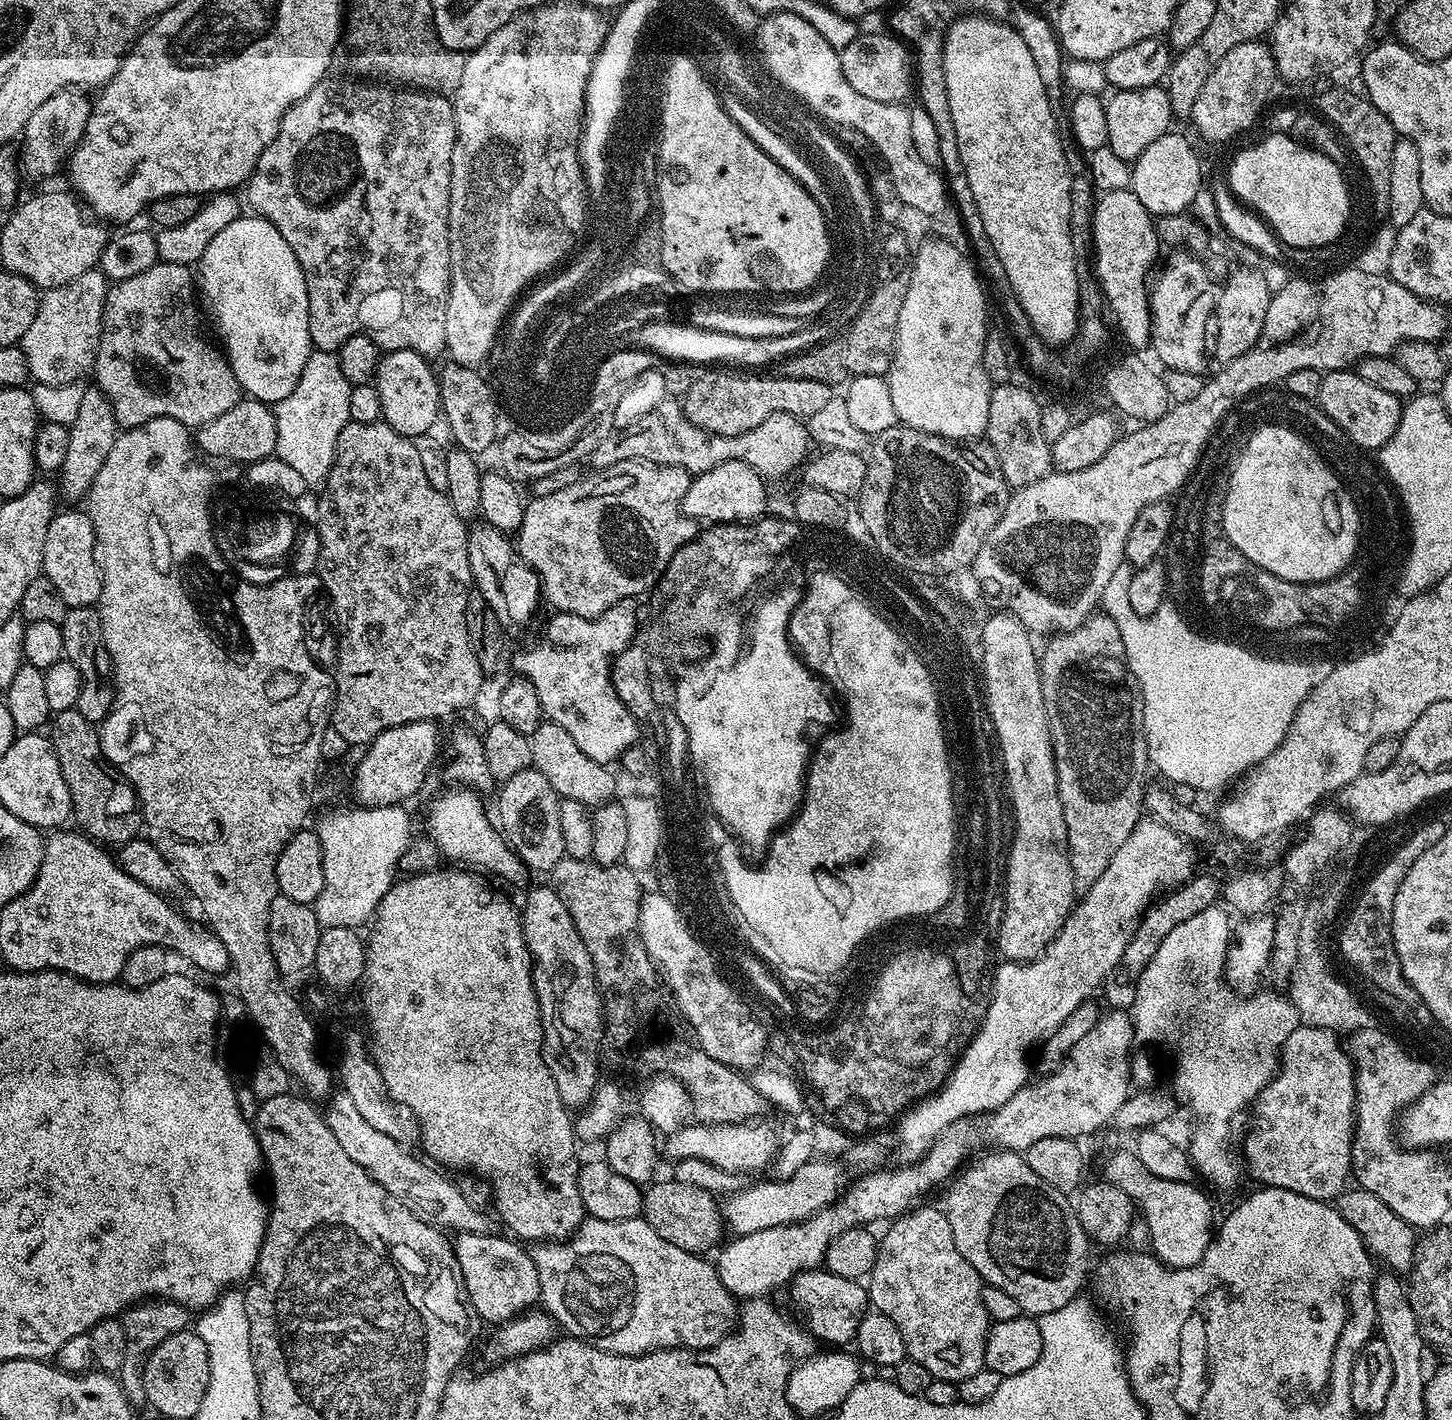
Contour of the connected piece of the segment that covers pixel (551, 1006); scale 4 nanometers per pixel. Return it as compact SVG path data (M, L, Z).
M551 886L536 888L522 904L524 937L532 955L532 986L540 997L544 1045L540 1052L558 1086L564 1107L583 1110L601 1083L606 1005L590 952L578 934L570 910Z

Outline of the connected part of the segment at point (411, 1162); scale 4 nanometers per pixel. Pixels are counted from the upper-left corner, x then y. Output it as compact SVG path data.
M343 1090L333 1091L326 1101L326 1107L328 1109L323 1109L322 1119L330 1126L330 1134L338 1138L338 1146L346 1150L346 1158L358 1162L358 1166L362 1166L362 1170L366 1170L378 1182L378 1186L394 1194L394 1198L398 1198L398 1202L405 1204L418 1218L441 1230L453 1228L453 1233L456 1234L488 1234L493 1231L491 1218L482 1209L475 1208L471 1198L450 1177L443 1176L448 1174L431 1163L423 1164L418 1157L411 1156L404 1149L407 1147L401 1141L390 1138L390 1134L382 1134L382 1130L377 1130L375 1126L370 1126L370 1122L366 1122L366 1118L358 1114L350 1094Z

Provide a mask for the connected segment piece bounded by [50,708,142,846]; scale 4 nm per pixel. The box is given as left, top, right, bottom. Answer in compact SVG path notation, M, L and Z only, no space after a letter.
M75 708L57 712L50 720L52 749L70 790L75 827L104 846L123 846L142 832L142 812L132 784L106 758L97 725L86 722Z

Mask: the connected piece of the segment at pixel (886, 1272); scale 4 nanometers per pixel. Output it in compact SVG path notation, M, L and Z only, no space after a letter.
M913 1207L895 1217L887 1225L889 1228L885 1230L884 1236L882 1232L879 1237L876 1265L866 1284L868 1299L875 1311L886 1314L886 1318L898 1326L911 1360L922 1362L922 1366L926 1366L926 1370L930 1370L930 1374L937 1380L959 1382L985 1368L984 1355L990 1321L986 1306L982 1306L984 1284L974 1266L962 1258L962 1250L954 1246L954 1230L950 1230L950 1222L943 1211L939 1207L920 1207Z

